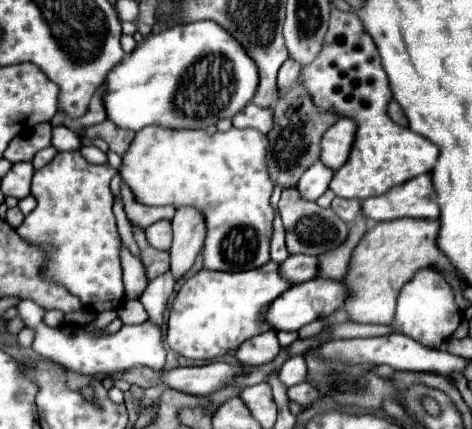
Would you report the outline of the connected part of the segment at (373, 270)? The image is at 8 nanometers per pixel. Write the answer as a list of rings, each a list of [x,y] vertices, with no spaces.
[[[395,219],[377,223],[363,235],[359,245],[351,253],[351,261],[343,277],[343,283],[349,289],[349,297],[345,299],[341,309],[347,313],[349,321],[388,325],[395,313],[397,295],[401,287],[415,275],[415,271],[433,265],[439,265],[445,271],[455,271],[435,245],[437,231],[437,219]]]

